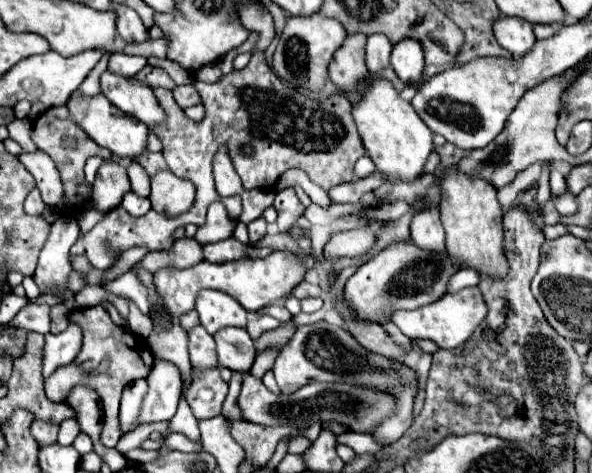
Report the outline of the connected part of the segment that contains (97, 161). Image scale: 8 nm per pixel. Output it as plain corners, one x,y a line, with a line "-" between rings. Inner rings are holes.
92,156
92,158
86,160
86,180
88,180
88,184
94,182
94,174
96,174
96,170
100,168
102,162
104,162
102,156

